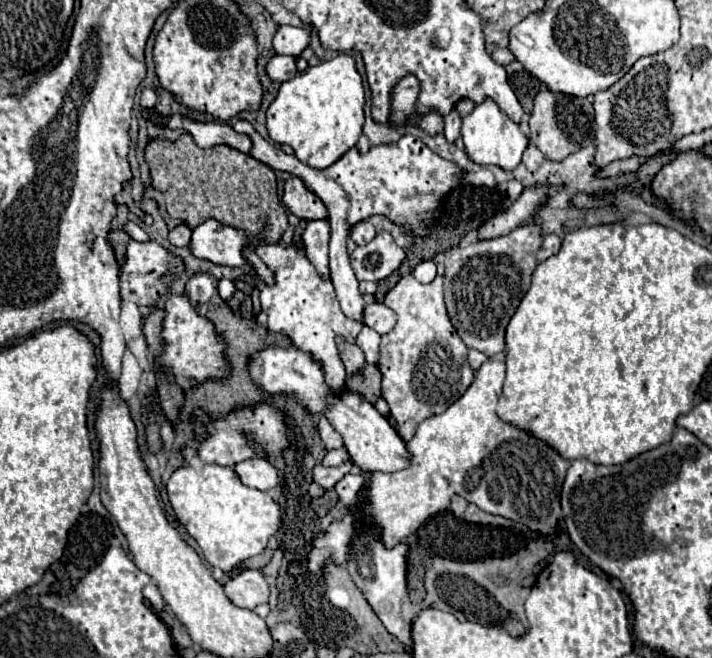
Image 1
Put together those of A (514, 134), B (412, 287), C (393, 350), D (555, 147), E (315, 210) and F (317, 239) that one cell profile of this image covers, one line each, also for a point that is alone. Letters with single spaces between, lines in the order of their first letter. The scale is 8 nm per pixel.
A
B C
D
E
F

